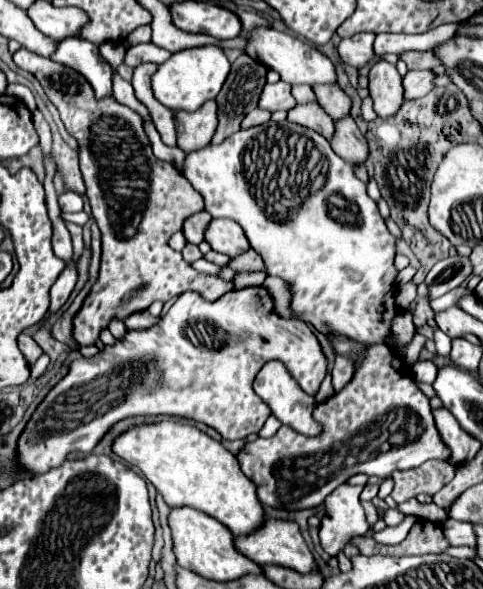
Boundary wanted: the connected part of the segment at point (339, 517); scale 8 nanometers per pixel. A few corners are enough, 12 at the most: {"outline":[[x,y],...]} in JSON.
{"outline":[[344,483],[324,501],[320,543],[338,555],[370,525],[364,486]]}

